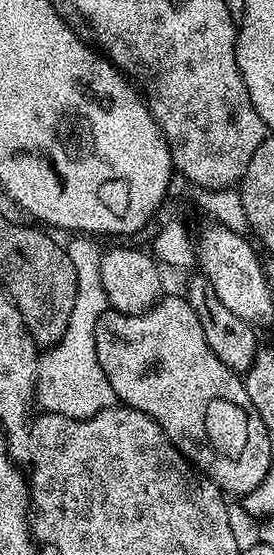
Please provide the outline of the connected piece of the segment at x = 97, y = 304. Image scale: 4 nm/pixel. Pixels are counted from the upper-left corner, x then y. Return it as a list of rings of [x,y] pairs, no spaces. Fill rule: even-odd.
[[[73,237],[67,243],[71,257],[71,265],[75,265],[77,292],[75,305],[71,309],[71,321],[60,343],[52,344],[49,351],[37,361],[36,402],[42,412],[50,415],[66,415],[72,419],[90,419],[101,411],[114,406],[118,402],[111,389],[111,381],[103,373],[99,365],[99,357],[95,353],[95,325],[105,311],[110,310],[109,298],[103,289],[101,276],[101,257],[103,247],[93,237]]]

